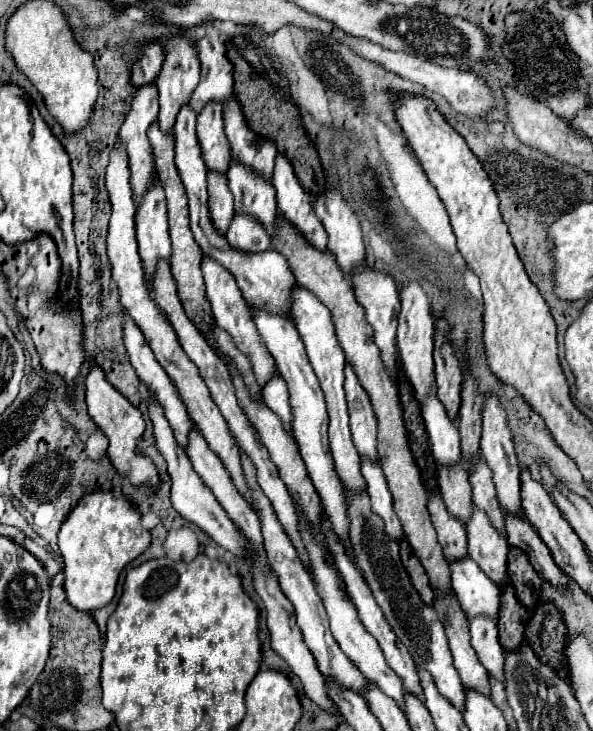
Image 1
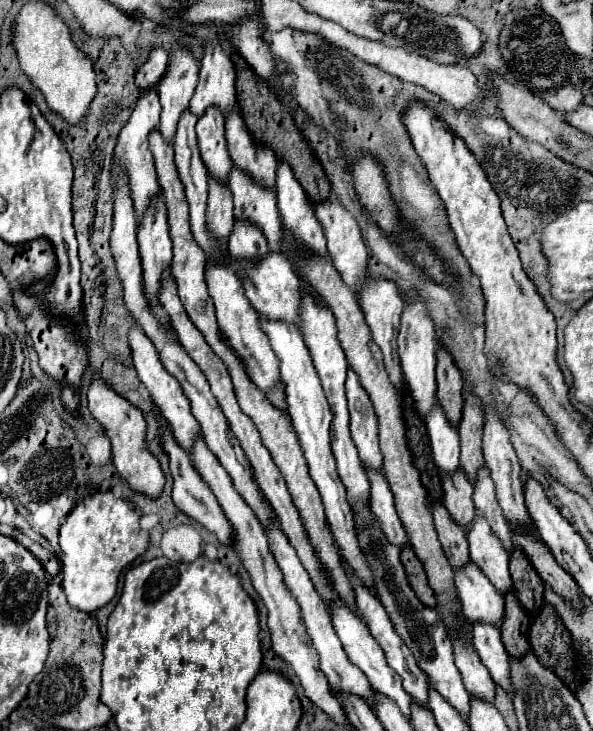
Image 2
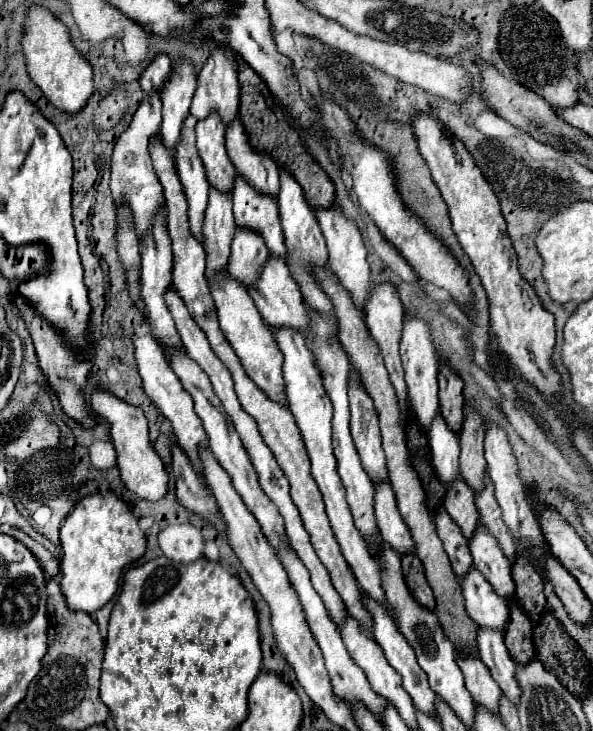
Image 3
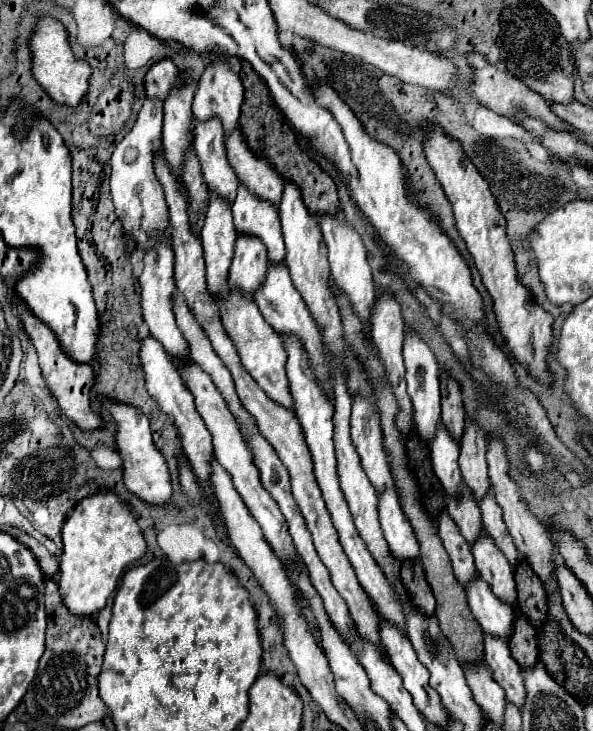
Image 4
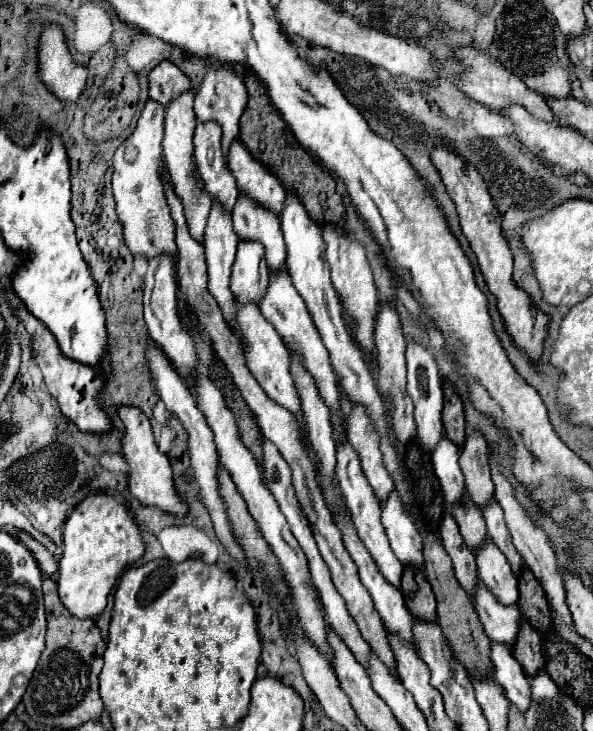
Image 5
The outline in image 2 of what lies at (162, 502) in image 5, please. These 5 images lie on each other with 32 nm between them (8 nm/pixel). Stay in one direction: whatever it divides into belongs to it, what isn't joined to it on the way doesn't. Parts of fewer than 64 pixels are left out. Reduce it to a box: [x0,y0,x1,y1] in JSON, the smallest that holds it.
[88,372,166,498]

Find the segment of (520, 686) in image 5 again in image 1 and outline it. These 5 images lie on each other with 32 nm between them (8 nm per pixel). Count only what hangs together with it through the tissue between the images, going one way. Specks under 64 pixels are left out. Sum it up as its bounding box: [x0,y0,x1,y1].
[468,616,504,680]

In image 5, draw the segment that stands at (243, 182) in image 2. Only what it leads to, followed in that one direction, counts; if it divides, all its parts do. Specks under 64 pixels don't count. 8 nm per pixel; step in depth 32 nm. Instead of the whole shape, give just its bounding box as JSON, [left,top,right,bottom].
[234,196,286,270]

